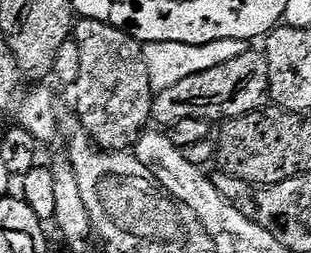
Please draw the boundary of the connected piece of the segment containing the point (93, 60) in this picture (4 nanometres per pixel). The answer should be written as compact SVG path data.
M84 17L77 19L72 41L80 48L80 80L72 87L77 125L89 134L98 149L125 151L147 129L156 93L148 80L143 43L112 24Z

